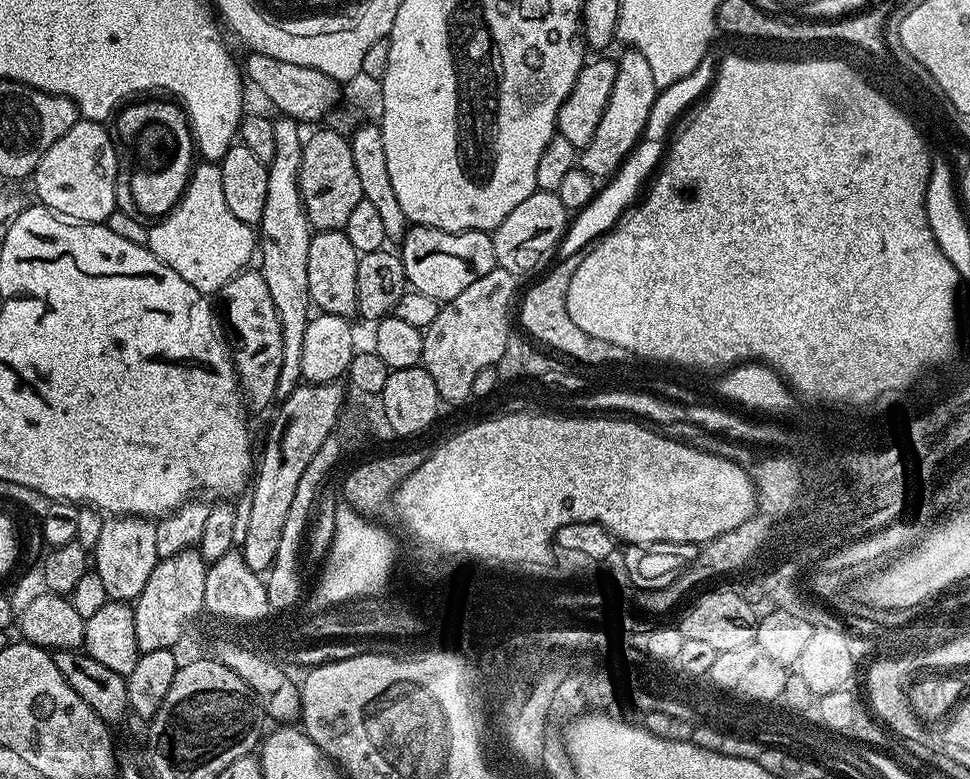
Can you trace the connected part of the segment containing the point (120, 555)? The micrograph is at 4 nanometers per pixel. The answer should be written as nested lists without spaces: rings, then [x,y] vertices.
[[[112,516],[105,519],[102,534],[94,549],[94,571],[102,580],[109,601],[135,602],[142,594],[150,570],[154,570],[157,539],[156,525],[143,516]]]

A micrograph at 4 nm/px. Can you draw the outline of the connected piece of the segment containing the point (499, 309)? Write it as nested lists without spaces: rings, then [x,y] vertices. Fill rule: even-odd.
[[[497,266],[490,270],[490,274],[482,274],[478,282],[466,286],[458,298],[441,303],[438,318],[430,322],[430,326],[423,329],[424,334],[424,358],[422,366],[434,378],[434,386],[438,386],[438,394],[445,405],[460,404],[464,399],[472,396],[474,378],[482,374],[482,370],[495,368],[496,363],[502,357],[502,352],[514,329],[514,305],[518,300],[518,288],[516,292],[517,277],[512,276],[505,268]]]

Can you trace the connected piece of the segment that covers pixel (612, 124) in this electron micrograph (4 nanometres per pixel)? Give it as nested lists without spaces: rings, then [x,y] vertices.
[[[624,50],[616,60],[614,90],[610,90],[610,102],[606,102],[606,110],[598,122],[598,130],[594,130],[594,138],[590,138],[590,142],[579,153],[579,167],[593,178],[611,177],[632,153],[632,147],[640,141],[646,126],[646,118],[650,118],[650,110],[657,95],[654,74],[651,73],[646,58],[642,58],[642,54],[635,50]]]

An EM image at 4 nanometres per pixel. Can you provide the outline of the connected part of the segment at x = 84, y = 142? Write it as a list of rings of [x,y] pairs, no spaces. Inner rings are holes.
[[[83,118],[77,120],[74,126],[70,126],[70,130],[66,130],[66,134],[62,134],[62,138],[58,138],[58,142],[54,142],[54,146],[50,146],[50,150],[46,150],[46,154],[42,154],[36,167],[35,199],[45,208],[69,221],[81,224],[102,224],[108,221],[112,212],[117,211],[116,148],[112,145],[113,133],[111,131],[108,133],[104,127],[103,123],[94,120]]]

